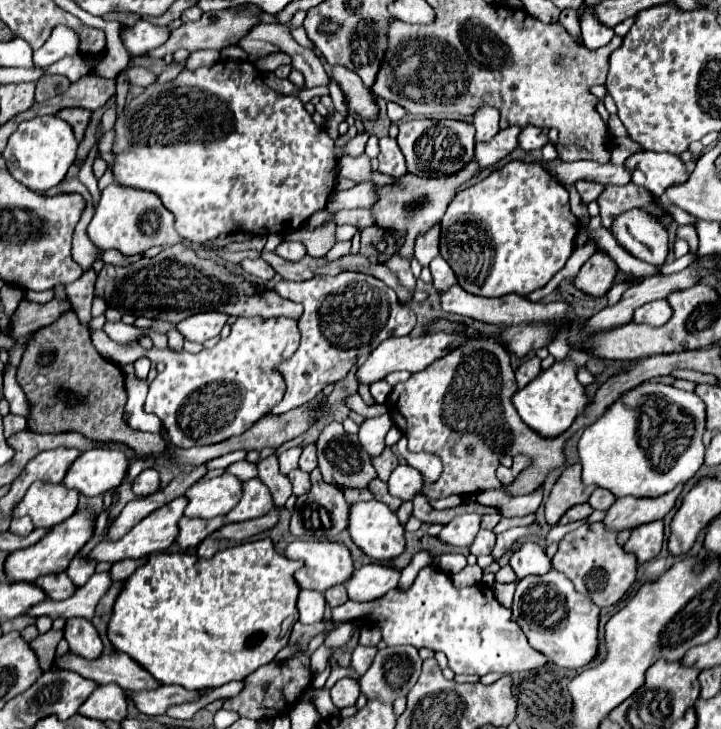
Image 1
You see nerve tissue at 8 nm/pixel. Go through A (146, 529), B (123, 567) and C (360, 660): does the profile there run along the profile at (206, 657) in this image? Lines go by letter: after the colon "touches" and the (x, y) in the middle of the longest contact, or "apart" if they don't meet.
A: touches (155, 552)
B: touches (135, 568)
C: apart

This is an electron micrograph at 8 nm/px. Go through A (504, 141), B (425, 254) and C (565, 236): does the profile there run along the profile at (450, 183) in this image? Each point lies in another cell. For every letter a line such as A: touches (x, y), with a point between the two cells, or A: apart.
A: touches (477, 163)
B: touches (421, 234)
C: touches (446, 209)

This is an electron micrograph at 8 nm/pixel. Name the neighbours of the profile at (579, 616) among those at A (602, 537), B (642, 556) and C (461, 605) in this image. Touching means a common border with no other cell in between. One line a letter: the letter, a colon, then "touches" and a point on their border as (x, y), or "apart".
A: touches (573, 585)
B: apart
C: touches (527, 637)

